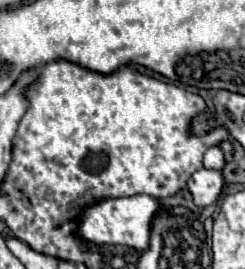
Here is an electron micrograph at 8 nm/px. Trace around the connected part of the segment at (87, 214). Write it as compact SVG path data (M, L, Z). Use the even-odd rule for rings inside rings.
M150 195L104 199L84 209L80 217L78 233L86 241L92 241L98 245L124 245L124 247L132 247L138 251L146 251L148 239L150 239L148 223L152 223L152 215L156 215L156 207L160 207L160 201Z

